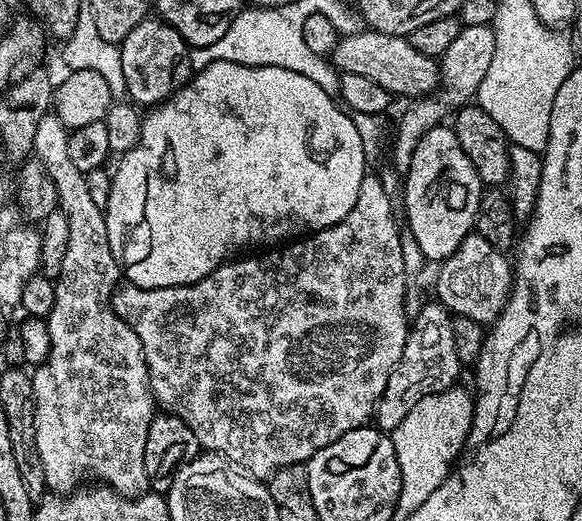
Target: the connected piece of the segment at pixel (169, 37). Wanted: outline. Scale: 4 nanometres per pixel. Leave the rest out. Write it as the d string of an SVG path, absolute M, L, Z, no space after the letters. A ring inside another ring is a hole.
M144 18L142 24L134 27L130 36L126 36L126 40L122 40L118 45L125 77L125 95L137 107L151 108L160 105L181 90L194 73L191 64L185 60L190 49L188 43L161 18Z

